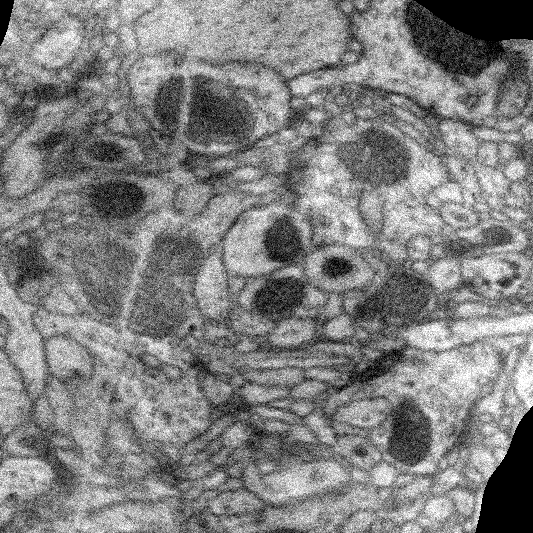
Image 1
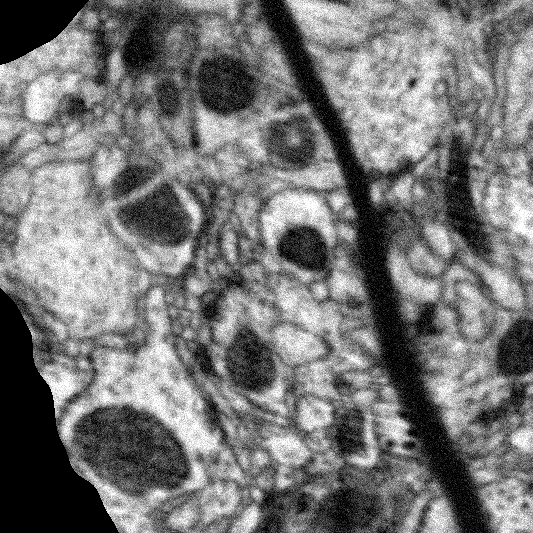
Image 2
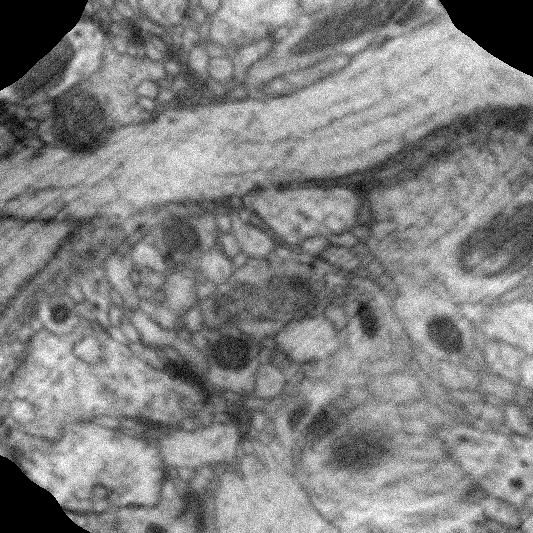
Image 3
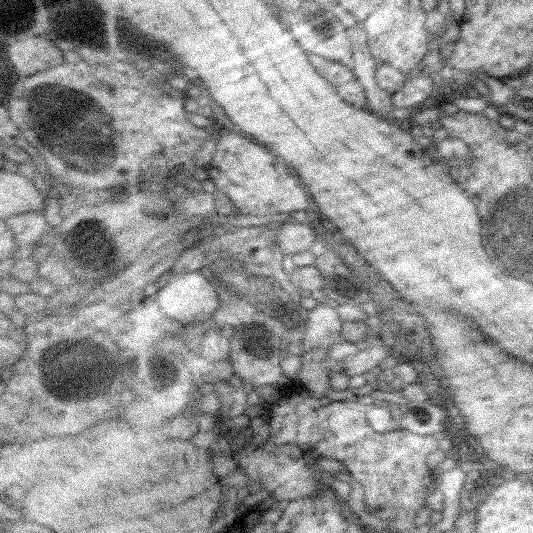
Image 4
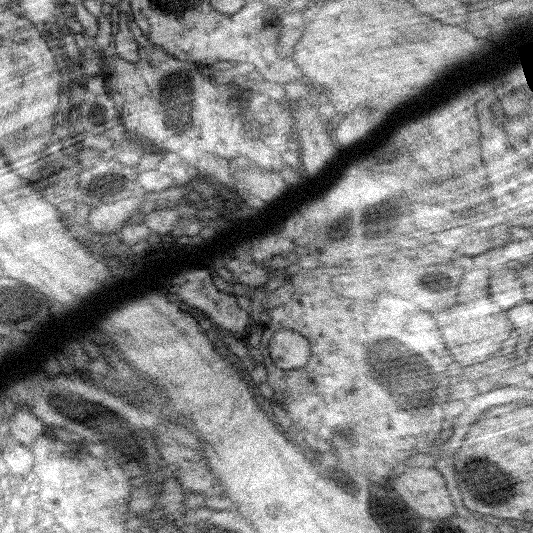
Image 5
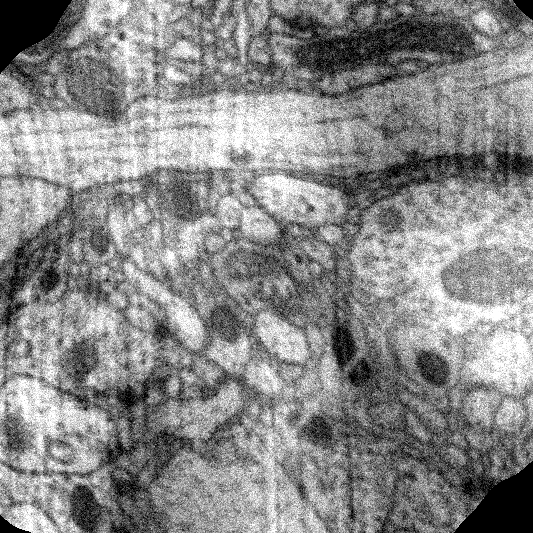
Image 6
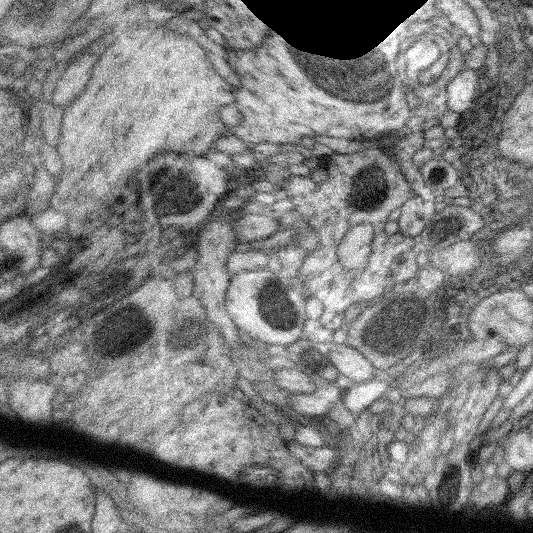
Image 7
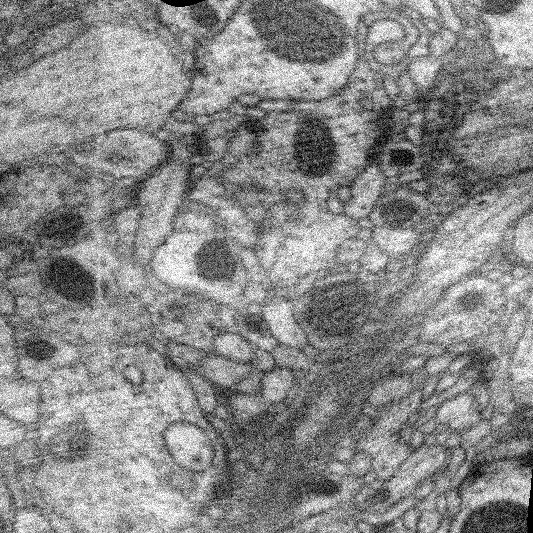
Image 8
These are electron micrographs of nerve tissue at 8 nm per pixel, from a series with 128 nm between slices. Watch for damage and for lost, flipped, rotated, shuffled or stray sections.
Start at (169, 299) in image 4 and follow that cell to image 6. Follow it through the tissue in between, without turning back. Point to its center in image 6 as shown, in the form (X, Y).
(284, 339)

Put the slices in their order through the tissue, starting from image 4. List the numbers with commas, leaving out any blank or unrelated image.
4, 3, 6, 5, 8, 7, 2, 1

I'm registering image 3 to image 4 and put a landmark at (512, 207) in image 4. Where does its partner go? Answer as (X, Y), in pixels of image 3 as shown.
(93, 107)

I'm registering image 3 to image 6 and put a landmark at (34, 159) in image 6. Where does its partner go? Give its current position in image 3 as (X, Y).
(2, 203)

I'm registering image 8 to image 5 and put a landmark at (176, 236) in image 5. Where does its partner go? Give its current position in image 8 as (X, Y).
(326, 271)

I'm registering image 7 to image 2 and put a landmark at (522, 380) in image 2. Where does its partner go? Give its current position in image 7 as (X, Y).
(473, 472)

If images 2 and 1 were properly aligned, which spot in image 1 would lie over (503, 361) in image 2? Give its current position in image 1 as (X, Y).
(412, 425)

